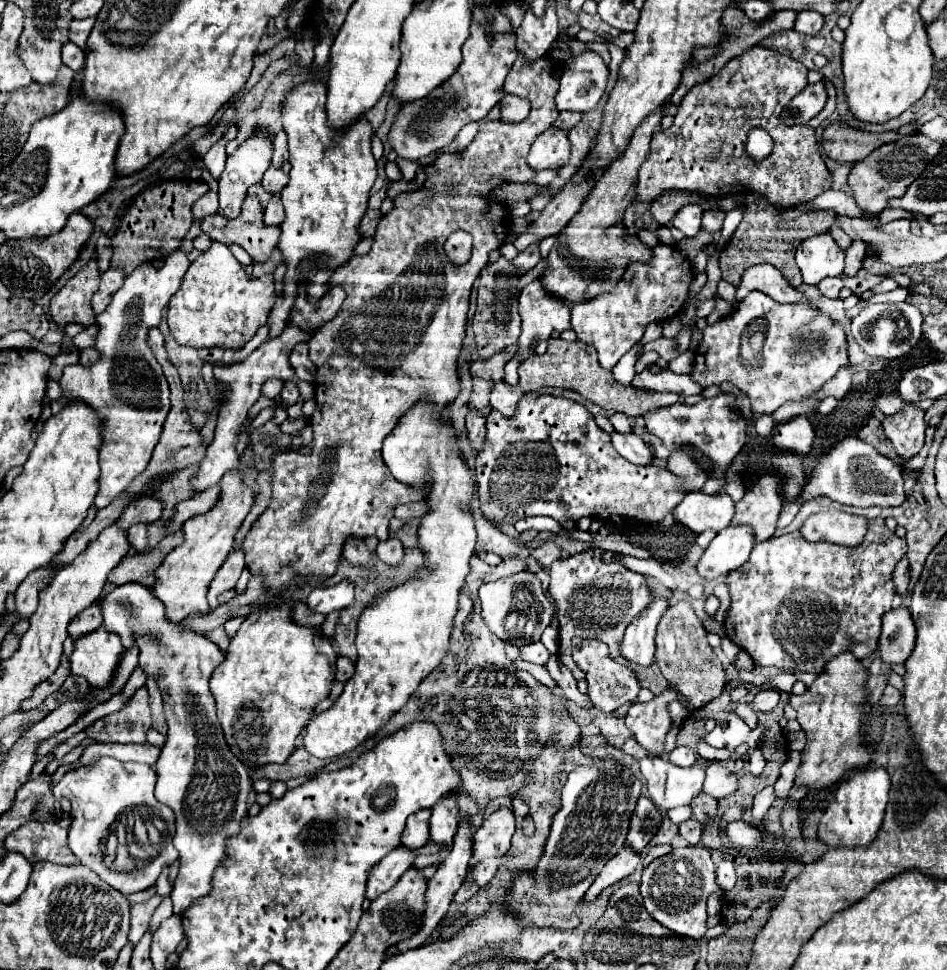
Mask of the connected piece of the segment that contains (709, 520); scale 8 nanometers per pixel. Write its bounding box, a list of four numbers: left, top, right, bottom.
[675,490,735,534]

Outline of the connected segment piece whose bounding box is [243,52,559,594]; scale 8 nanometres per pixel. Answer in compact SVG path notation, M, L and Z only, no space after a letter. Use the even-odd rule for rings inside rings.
M521 52L511 68L511 72L507 74L505 78L505 92L507 94L513 94L513 96L519 96L519 98L525 98L531 102L531 112L529 116L519 122L519 124L503 124L499 120L495 122L485 122L481 124L479 128L479 134L475 136L475 140L463 150L463 152L445 152L437 158L435 164L431 166L425 166L425 182L423 186L413 192L413 194L399 194L395 200L393 200L393 210L389 214L385 214L379 224L377 224L377 232L373 236L373 244L371 244L371 250L365 254L365 256L353 256L349 262L345 262L345 266L339 266L333 274L331 274L331 284L329 288L335 288L335 286L341 286L345 292L347 292L347 298L341 306L341 310L337 312L337 316L323 324L321 328L315 330L315 334L311 336L311 340L307 342L309 344L309 358L311 362L315 364L315 402L317 402L317 408L313 412L313 418L309 418L309 426L313 428L313 450L309 456L303 456L301 452L289 452L287 456L277 456L275 458L275 476L273 476L273 498L271 498L271 504L267 506L267 510L255 520L255 524L251 526L251 530L247 532L245 540L243 540L243 548L245 548L245 564L249 566L251 574L263 574L265 576L265 582L267 582L267 588L273 592L273 594L279 594L287 588L287 580L283 578L289 578L289 576L295 576L295 574L315 574L319 576L319 580L323 580L325 576L331 576L335 574L337 570L337 562L341 558L341 550L343 550L343 542L353 534L357 538L367 538L367 536L377 536L379 540L387 540L387 526L389 526L389 520L393 516L393 508L397 504L409 504L409 502L417 502L417 500L423 500L425 498L425 492L423 490L415 490L407 484L401 484L397 482L389 468L385 466L383 458L381 458L381 444L383 444L383 438L393 430L393 426L397 424L397 420L417 402L417 398L421 400L423 396L427 396L429 400L433 400L439 408L445 408L449 402L455 400L455 396L459 394L459 376L457 376L457 358L459 358L459 352L461 352L461 344L463 344L463 338L465 338L465 324L467 324L467 312L469 312L469 294L471 294L471 286L475 282L475 278L479 276L481 268L489 262L489 252L499 248L507 238L509 238L509 230L511 230L511 212L507 208L505 202L497 202L493 200L489 194L495 190L495 186L503 184L503 182L529 182L535 178L535 170L529 170L529 164L525 162L527 154L529 154L529 146L535 142L535 138L549 130L557 118L557 110L555 110L555 96L557 96L557 90L559 90L559 70L555 66L555 60L551 56L541 56L537 60L527 60ZM455 230L467 230L471 236L473 236L473 252L471 252L471 258L465 262L465 264L453 264L445 250L443 250L443 244L445 240L449 238L451 232Z

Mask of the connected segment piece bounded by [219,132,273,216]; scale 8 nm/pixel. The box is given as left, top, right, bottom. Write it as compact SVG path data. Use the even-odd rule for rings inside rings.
M253 132L253 136L249 140L245 140L239 146L239 150L227 158L227 166L219 178L219 214L221 216L239 216L241 214L243 200L247 198L247 188L253 186L255 182L259 182L263 178L265 170L269 168L271 150L273 150L273 144L267 138L267 134Z

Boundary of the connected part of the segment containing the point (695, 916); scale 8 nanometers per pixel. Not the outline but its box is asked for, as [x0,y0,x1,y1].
[641,846,717,938]

